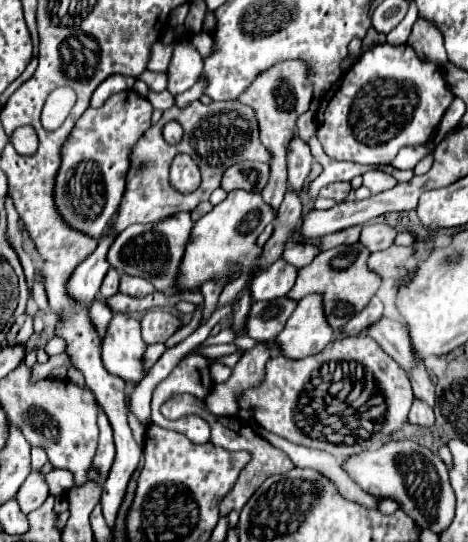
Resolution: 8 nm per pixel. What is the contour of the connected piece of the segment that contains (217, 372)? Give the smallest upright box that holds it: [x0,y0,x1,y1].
[211,364,231,384]

